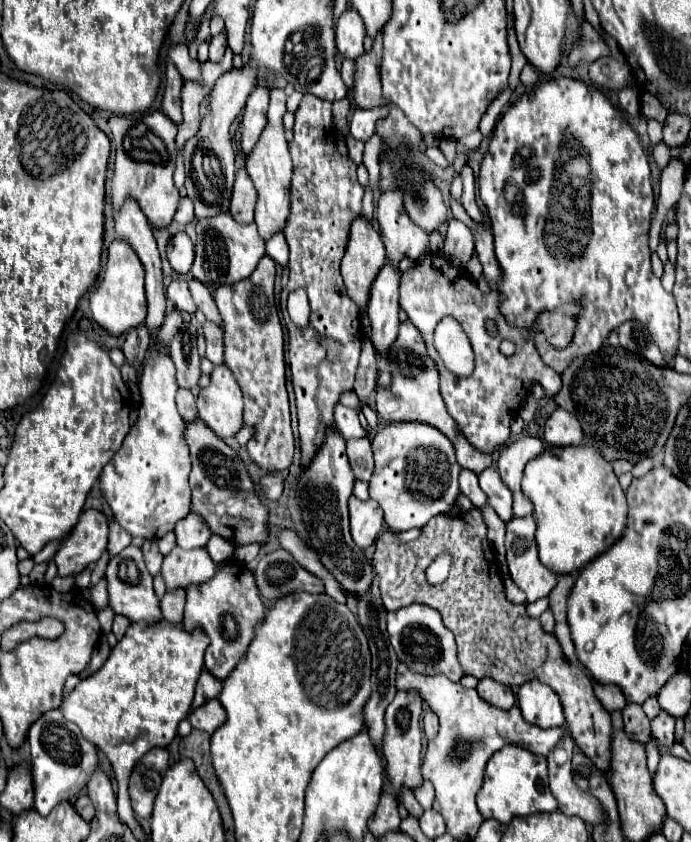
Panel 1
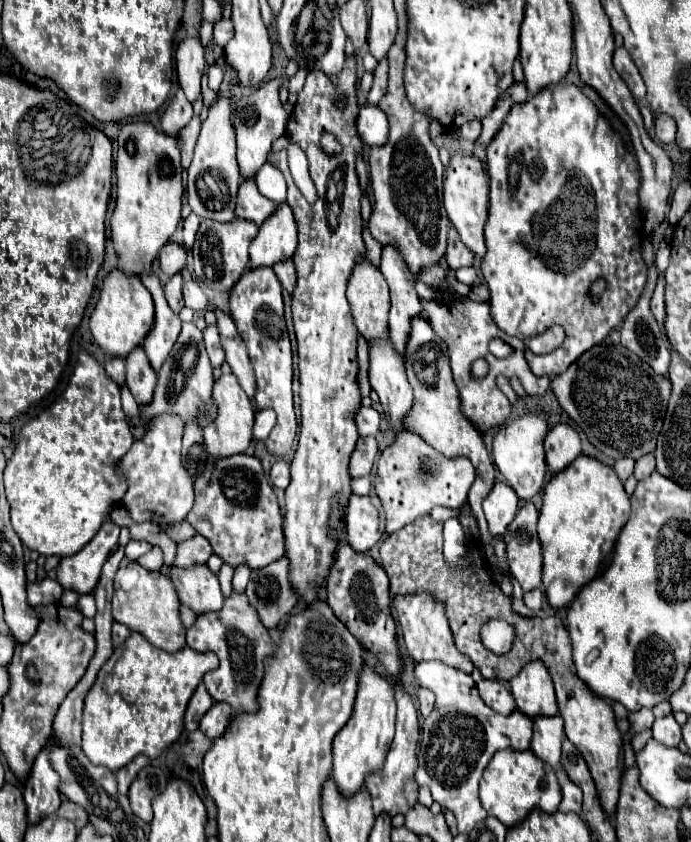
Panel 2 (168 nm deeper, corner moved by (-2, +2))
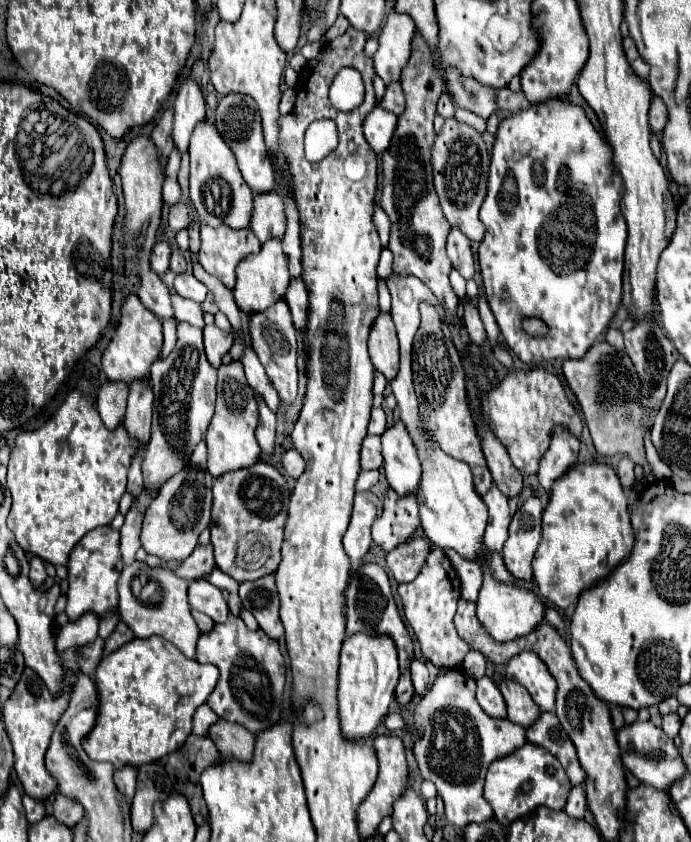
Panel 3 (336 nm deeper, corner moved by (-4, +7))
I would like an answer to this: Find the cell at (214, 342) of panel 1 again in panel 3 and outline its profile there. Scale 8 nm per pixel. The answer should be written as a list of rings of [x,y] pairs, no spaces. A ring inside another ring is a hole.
[[[205,326],[203,328],[203,340],[205,340],[205,352],[207,352],[207,360],[219,368],[221,358],[231,350],[233,346],[233,338],[229,332],[213,326]]]

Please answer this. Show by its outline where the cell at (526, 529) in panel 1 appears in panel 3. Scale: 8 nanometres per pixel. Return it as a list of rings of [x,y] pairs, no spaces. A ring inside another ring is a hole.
[[[529,496],[523,506],[513,514],[509,526],[509,538],[503,546],[503,558],[507,570],[519,580],[531,580],[531,560],[541,540],[541,502],[537,496]]]

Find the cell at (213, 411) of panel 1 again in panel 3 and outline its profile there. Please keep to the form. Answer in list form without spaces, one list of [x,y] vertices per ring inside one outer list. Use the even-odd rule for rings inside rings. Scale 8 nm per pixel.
[[[231,362],[227,366],[221,366],[217,382],[217,408],[205,434],[209,448],[207,470],[211,472],[211,476],[221,476],[229,470],[251,466],[261,456],[261,448],[255,438],[255,426],[257,426],[257,402],[253,398],[251,386],[245,380],[243,364]]]

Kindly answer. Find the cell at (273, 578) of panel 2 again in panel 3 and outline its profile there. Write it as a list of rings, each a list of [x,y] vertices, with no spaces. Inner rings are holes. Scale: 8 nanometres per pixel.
[[[275,574],[263,576],[253,582],[243,582],[239,586],[239,596],[243,606],[257,618],[259,626],[271,638],[283,636],[283,624],[279,618],[279,594],[275,586]]]

